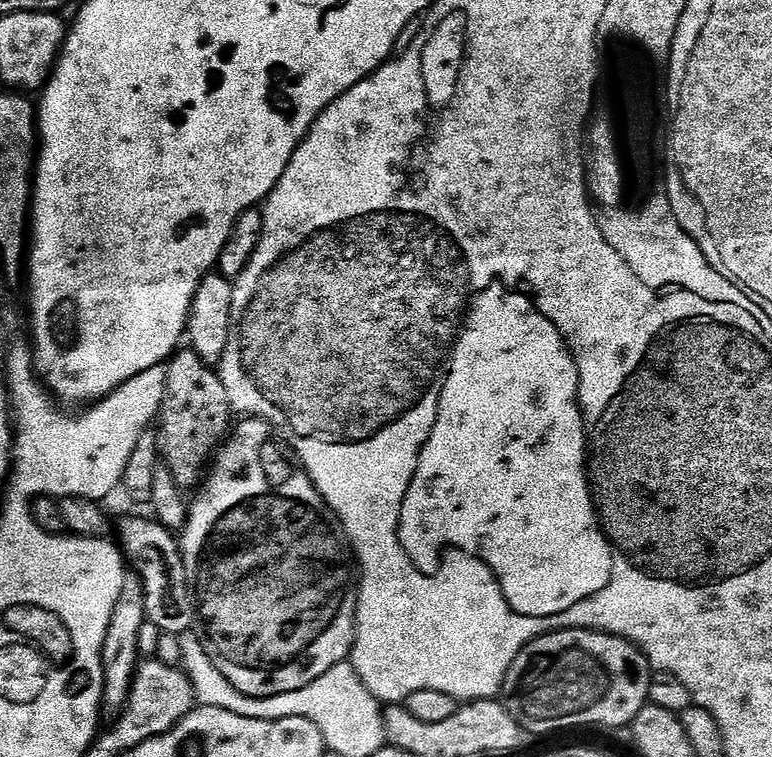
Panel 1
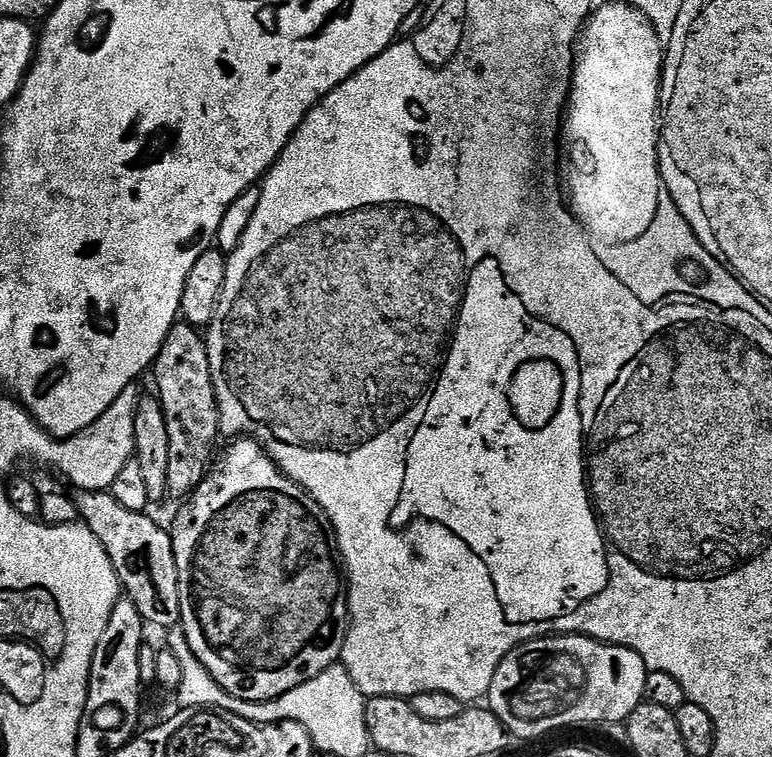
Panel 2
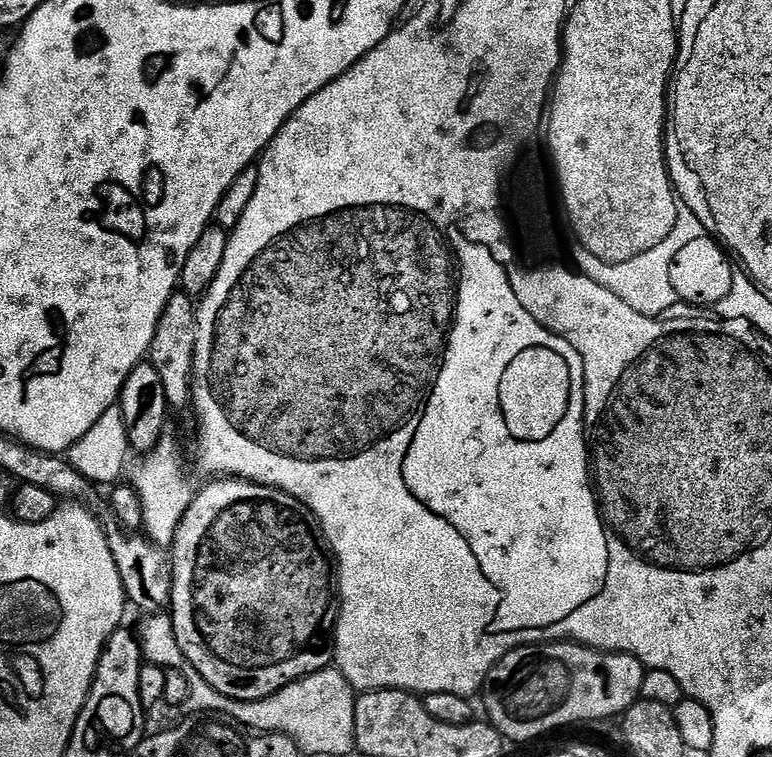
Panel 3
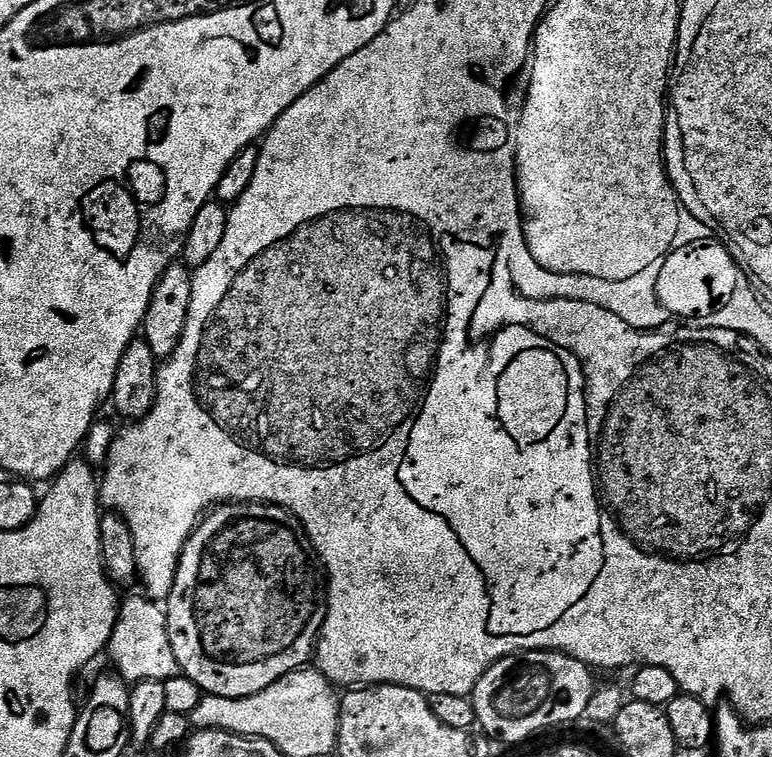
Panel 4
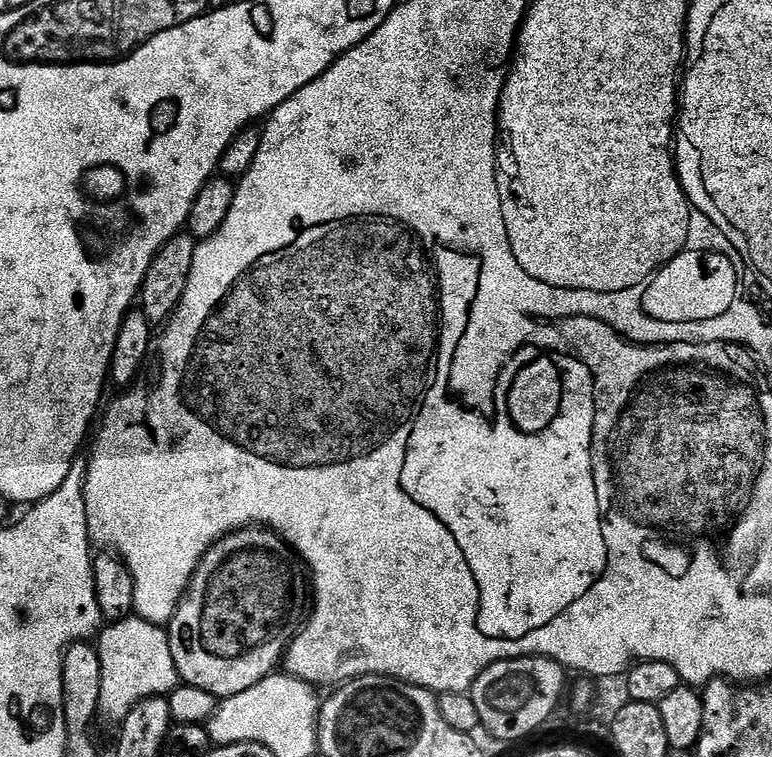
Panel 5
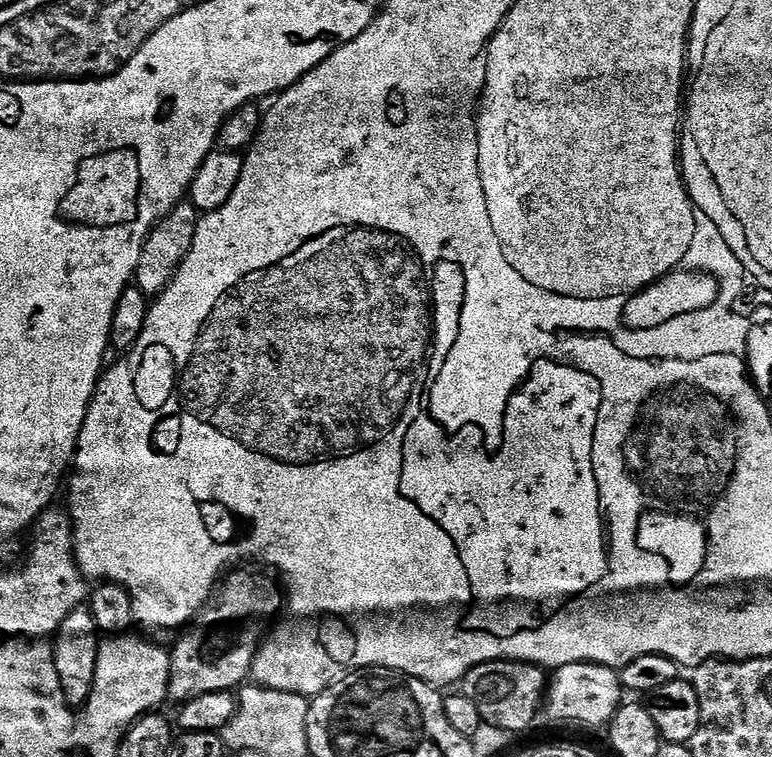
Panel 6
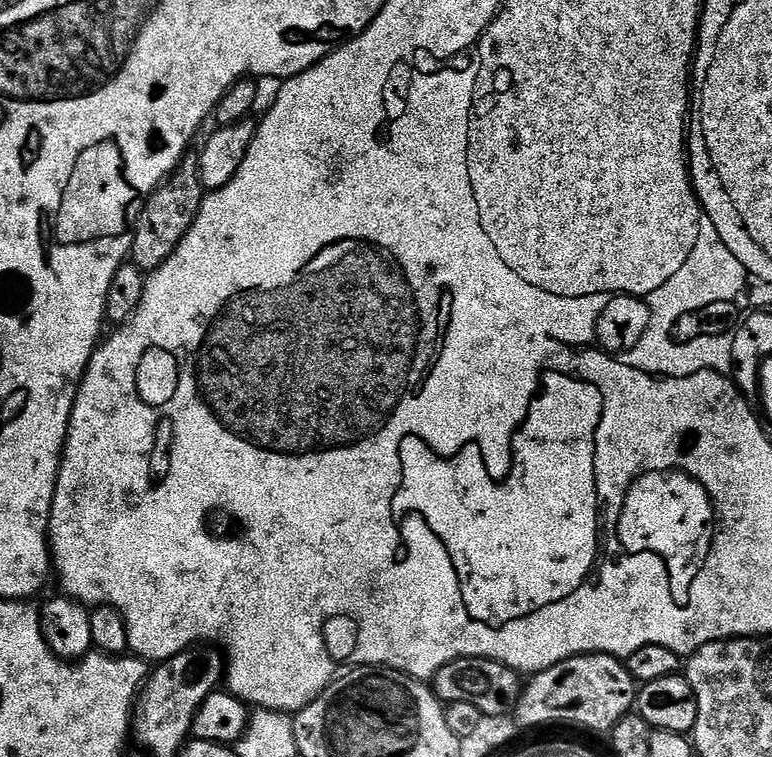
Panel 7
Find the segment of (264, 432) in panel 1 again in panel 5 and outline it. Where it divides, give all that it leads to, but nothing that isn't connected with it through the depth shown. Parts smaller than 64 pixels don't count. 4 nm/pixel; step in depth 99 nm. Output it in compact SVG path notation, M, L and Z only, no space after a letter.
M253 526L223 536L201 558L176 613L166 625L177 677L184 684L206 690L217 698L242 694L242 690L258 686L258 682L281 667L284 653L305 623L309 604L310 580L305 565L272 529Z

